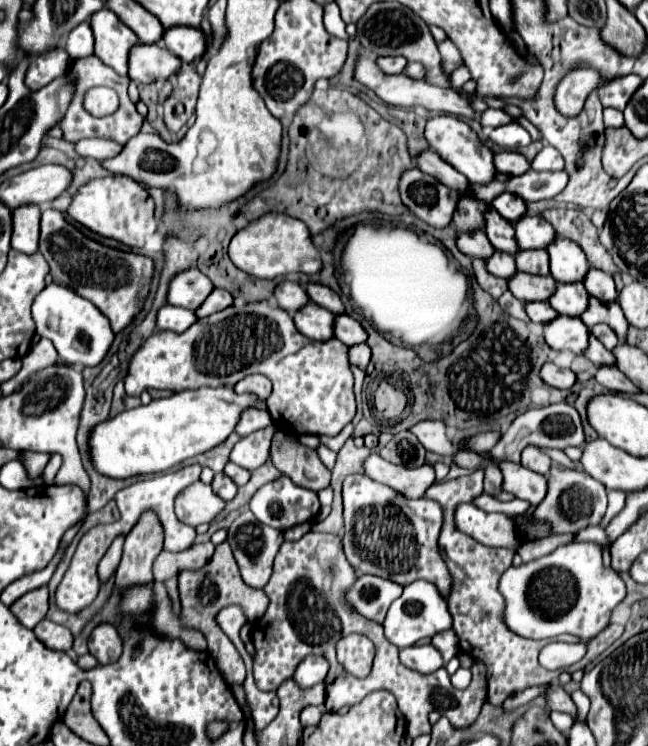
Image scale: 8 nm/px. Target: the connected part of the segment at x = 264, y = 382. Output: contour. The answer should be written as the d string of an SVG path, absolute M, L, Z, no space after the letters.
M249 375L245 379L241 379L235 387L233 387L237 393L249 393L249 395L255 395L257 399L263 399L267 401L269 395L271 395L271 381L263 375Z

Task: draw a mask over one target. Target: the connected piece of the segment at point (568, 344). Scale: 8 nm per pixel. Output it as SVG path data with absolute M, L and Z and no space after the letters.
M559 315L555 321L545 325L545 341L555 351L569 349L575 355L583 355L589 347L589 335L591 331L577 317Z

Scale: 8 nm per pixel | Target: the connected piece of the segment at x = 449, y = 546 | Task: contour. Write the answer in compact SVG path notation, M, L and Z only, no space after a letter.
M479 469L467 477L459 477L453 481L433 483L425 497L439 501L439 505L445 511L445 521L439 535L439 549L445 557L449 575L451 575L451 591L449 591L449 611L453 615L453 627L459 637L461 651L469 653L471 657L477 657L487 667L487 701L501 705L507 697L511 697L517 691L523 691L531 685L551 683L557 681L561 671L547 671L539 665L539 651L551 643L551 641L533 641L523 639L521 635L515 635L509 631L509 627L503 623L503 595L499 593L499 579L503 571L511 567L515 549L497 549L477 543L473 537L461 533L455 523L453 515L457 505L471 501L477 497L483 489L483 475L485 471Z

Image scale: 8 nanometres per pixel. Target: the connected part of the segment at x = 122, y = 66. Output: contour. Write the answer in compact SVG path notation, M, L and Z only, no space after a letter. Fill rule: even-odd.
M101 9L91 17L95 35L95 55L119 75L127 75L127 55L139 43L139 37L111 11Z

